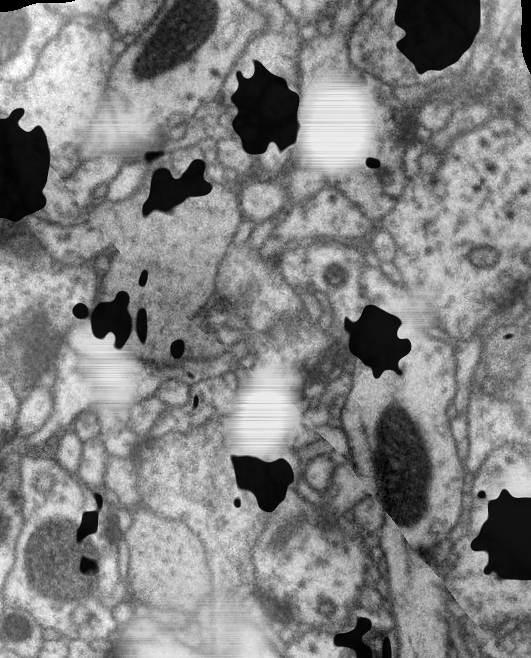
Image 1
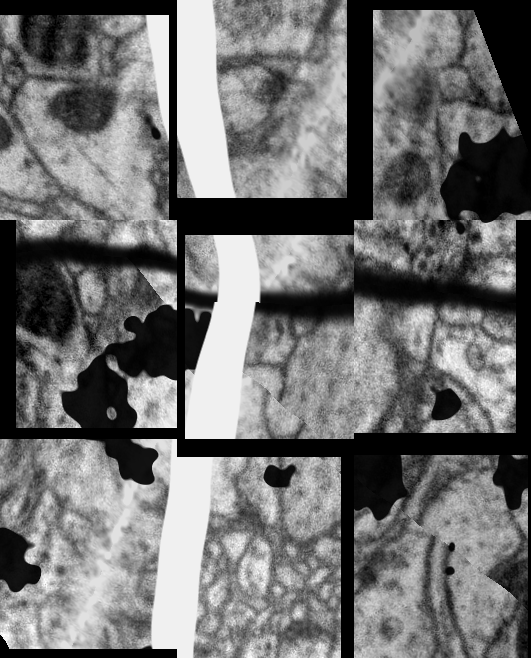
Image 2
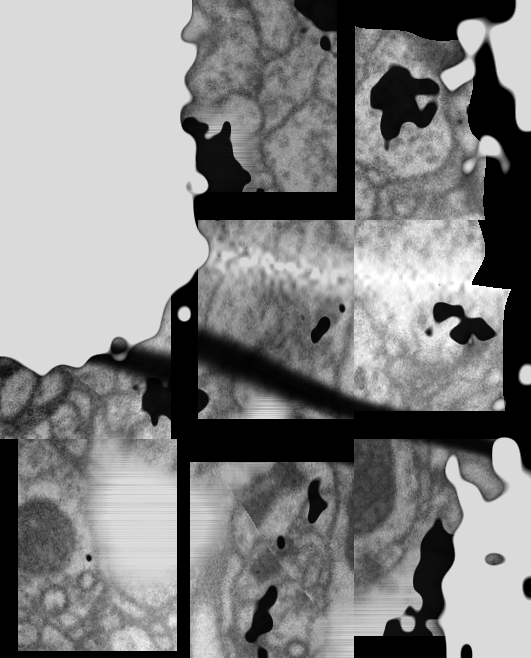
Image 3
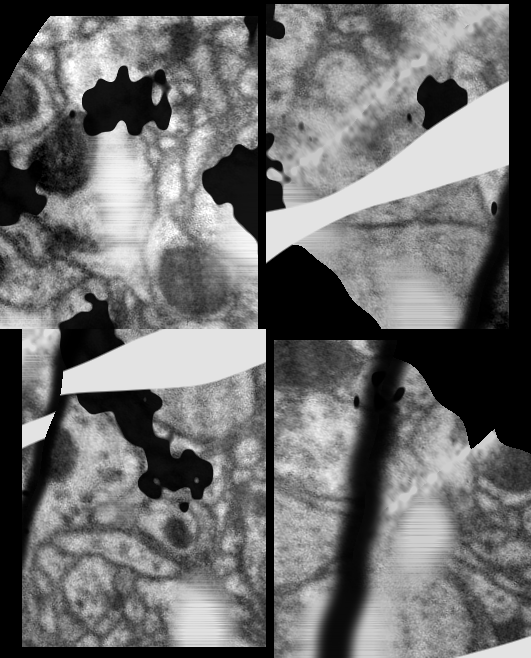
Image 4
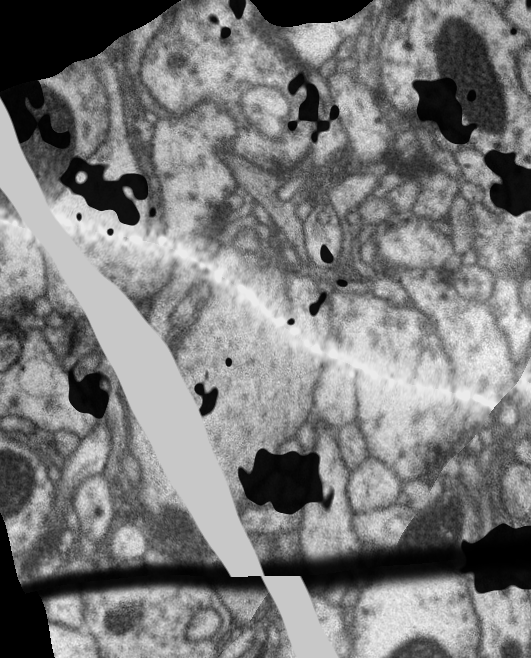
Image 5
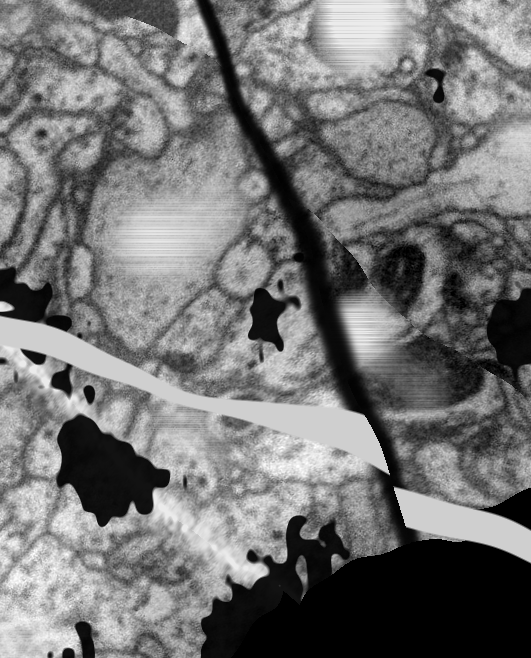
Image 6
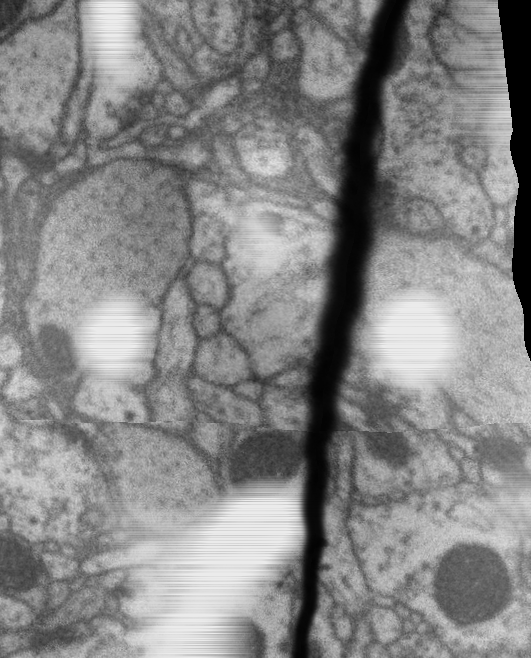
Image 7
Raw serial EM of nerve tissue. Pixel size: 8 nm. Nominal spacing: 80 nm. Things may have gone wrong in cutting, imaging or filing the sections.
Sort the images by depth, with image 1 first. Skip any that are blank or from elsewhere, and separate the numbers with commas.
1, 3, 6, 2, 5, 7, 4

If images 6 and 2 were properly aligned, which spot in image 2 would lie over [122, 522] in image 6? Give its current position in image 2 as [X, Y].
[124, 623]

